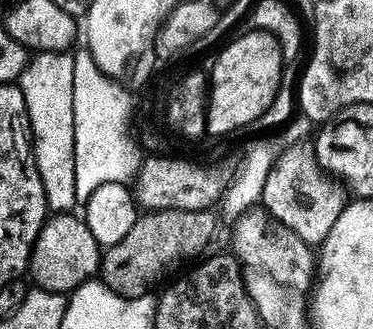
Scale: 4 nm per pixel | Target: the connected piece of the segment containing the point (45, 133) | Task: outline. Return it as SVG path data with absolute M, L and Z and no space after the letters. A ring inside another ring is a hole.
M55 50L33 53L29 57L24 71L20 73L18 85L26 100L36 167L40 173L48 209L52 212L71 211L77 205L76 149L74 148L74 60L72 54Z

